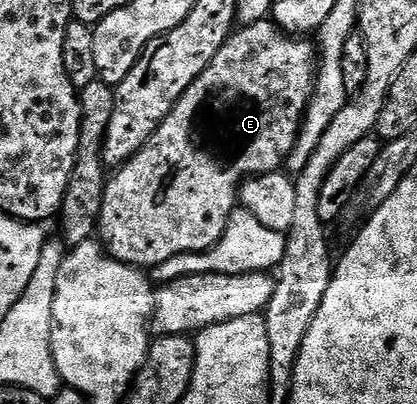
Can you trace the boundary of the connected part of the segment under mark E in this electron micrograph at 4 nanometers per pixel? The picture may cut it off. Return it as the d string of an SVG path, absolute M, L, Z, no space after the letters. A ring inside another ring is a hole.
M273 20L257 21L251 25L243 25L237 31L230 34L230 38L220 47L216 59L212 59L210 66L188 87L188 91L174 105L174 109L160 123L160 127L140 147L136 153L120 168L113 170L112 176L106 182L106 190L102 196L100 207L100 219L97 232L100 234L101 244L112 259L116 259L125 265L132 265L135 269L153 271L157 265L172 259L176 255L185 253L203 253L205 249L213 247L224 235L228 227L228 219L233 215L239 204L238 191L247 177L259 177L265 173L279 172L286 164L286 156L292 151L292 147L298 138L298 129L302 126L302 119L306 116L306 108L310 103L310 96L314 94L314 75L316 72L316 45L313 40L303 39L298 35L286 33L275 25Z

